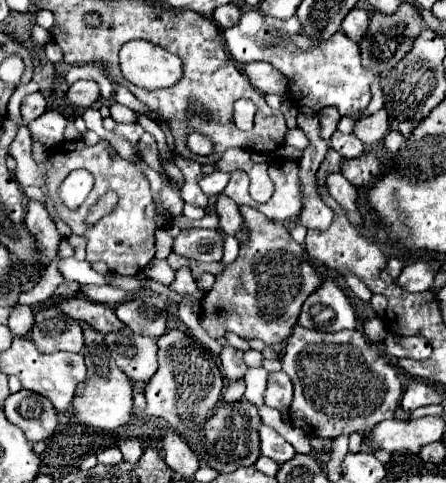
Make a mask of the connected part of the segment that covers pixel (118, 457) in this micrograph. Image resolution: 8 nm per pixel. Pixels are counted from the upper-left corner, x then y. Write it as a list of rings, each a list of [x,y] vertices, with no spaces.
[[[112,446],[112,448],[106,448],[98,454],[98,464],[108,464],[108,466],[114,466],[114,464],[120,464],[122,462],[122,452]]]

